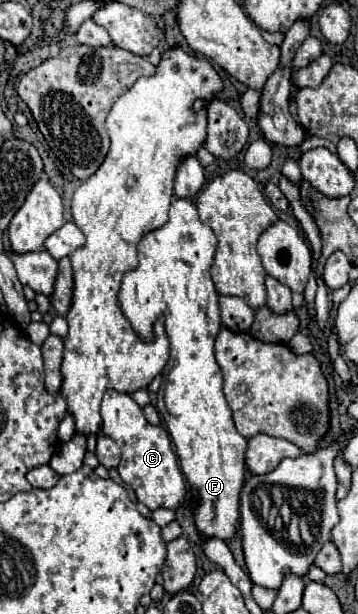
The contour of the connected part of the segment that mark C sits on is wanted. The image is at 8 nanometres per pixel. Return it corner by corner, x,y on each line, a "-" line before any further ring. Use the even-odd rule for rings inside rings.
115,390
105,392
101,404
101,416
103,416
101,432
107,438
121,444
123,454
117,470
121,480
135,490
137,500
143,502
149,510
157,510
157,508
177,510
187,494
187,484
183,480
167,430
163,426
151,426
145,420
143,410
135,404
135,400
129,394
119,394

